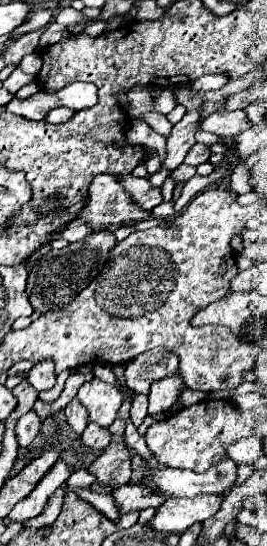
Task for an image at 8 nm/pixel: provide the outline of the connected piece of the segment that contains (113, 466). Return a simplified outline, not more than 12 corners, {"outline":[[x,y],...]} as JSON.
{"outline":[[114,438],[88,472],[102,486],[120,488],[130,480],[124,438]]}

